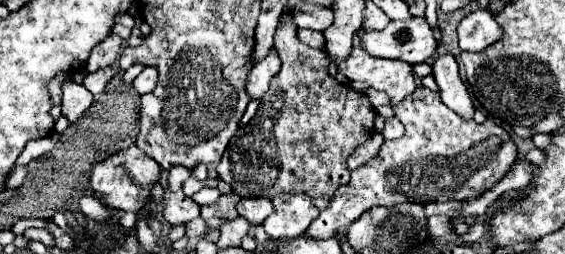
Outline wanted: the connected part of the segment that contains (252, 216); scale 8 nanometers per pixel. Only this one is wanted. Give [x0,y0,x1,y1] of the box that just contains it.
[236,198,274,224]

